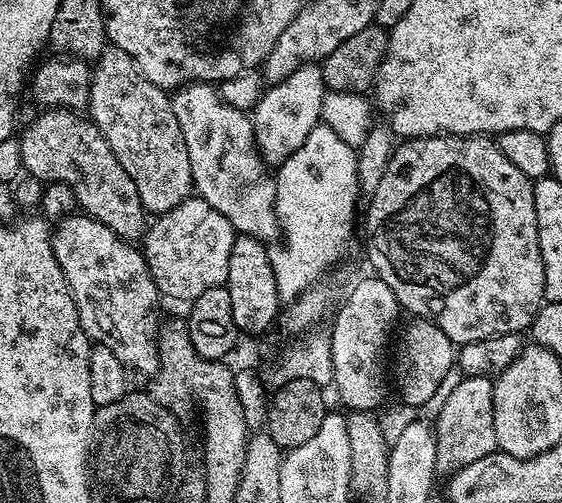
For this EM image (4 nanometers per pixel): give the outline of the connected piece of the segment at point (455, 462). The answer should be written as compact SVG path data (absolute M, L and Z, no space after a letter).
M464 376L435 416L435 432L437 468L442 474L452 474L462 465L470 465L475 463L475 459L483 459L483 455L495 452L497 440L493 426L493 381L489 377Z

